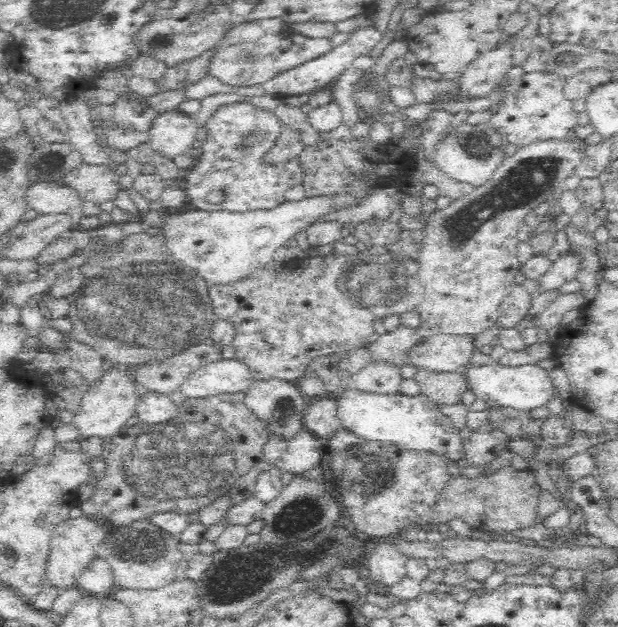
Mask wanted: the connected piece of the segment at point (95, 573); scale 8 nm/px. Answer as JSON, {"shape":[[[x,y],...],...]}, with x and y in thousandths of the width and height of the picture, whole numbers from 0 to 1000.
{"shape":[[[157,888],[125,922],[123,935],[131,947],[165,954],[186,939],[183,928],[183,912],[176,900],[168,890]]]}

